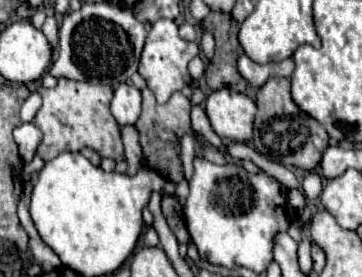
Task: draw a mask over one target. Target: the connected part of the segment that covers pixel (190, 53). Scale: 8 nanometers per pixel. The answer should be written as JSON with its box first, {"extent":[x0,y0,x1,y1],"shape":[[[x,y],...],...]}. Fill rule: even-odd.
{"extent":[138,19,200,95],"shape":[[[158,19],[152,25],[152,31],[148,33],[138,73],[146,79],[148,87],[154,91],[154,95],[156,95],[156,89],[180,89],[182,87],[180,79],[184,79],[184,85],[190,83],[190,77],[182,77],[182,75],[190,75],[188,73],[188,63],[198,53],[200,53],[200,49],[198,49],[196,43],[184,41],[178,35],[178,25],[174,21],[170,21],[170,19]],[[152,75],[158,75],[158,77],[152,77]]]}

